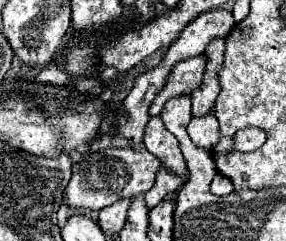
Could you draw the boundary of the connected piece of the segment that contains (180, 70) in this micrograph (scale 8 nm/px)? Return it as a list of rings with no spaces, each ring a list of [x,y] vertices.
[[[195,55],[183,63],[177,63],[171,69],[171,75],[167,75],[167,83],[165,87],[157,93],[157,97],[153,99],[151,107],[149,107],[149,115],[159,115],[161,113],[161,105],[167,99],[185,95],[185,93],[193,93],[193,89],[197,89],[201,85],[201,77],[205,71],[205,59],[203,55]]]

